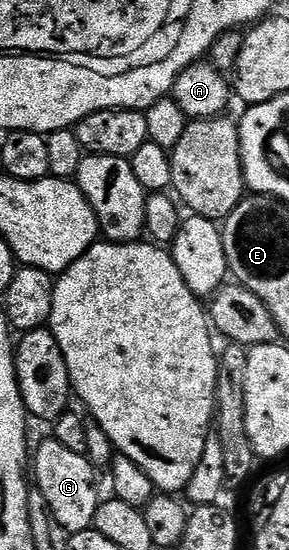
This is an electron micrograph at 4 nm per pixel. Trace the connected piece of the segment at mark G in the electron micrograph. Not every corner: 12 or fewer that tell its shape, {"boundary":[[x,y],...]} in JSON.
{"boundary":[[54,439],[33,481],[67,534],[95,524],[101,500],[87,456]]}

